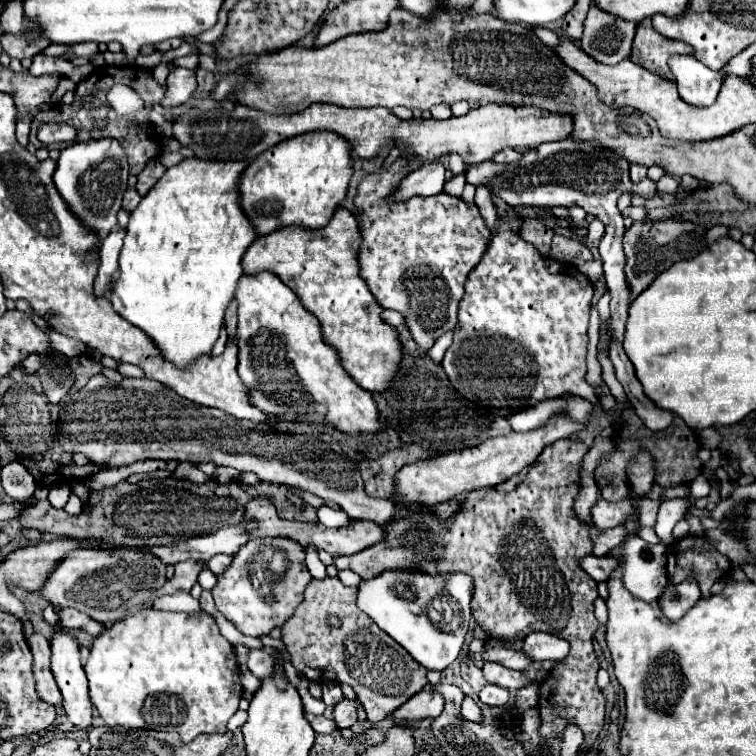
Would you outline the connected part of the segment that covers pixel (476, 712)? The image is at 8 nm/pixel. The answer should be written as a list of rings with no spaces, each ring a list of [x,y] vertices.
[[[466,697],[464,703],[462,703],[462,717],[464,717],[464,719],[470,719],[470,721],[474,721],[474,723],[480,723],[480,721],[484,719],[480,707],[478,707],[476,701],[470,699],[470,697]]]

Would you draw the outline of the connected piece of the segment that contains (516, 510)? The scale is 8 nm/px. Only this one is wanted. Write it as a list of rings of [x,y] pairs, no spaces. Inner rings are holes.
[[[564,439],[552,443],[542,451],[536,465],[526,469],[526,479],[514,491],[498,491],[496,487],[486,487],[468,493],[468,501],[464,501],[464,509],[460,515],[452,517],[448,525],[440,525],[436,517],[428,517],[428,513],[412,513],[412,517],[404,517],[404,521],[396,521],[396,525],[386,525],[388,541],[372,545],[356,555],[334,557],[336,569],[352,569],[362,579],[376,577],[384,569],[424,569],[432,575],[462,571],[474,577],[476,581],[476,597],[472,597],[472,613],[478,619],[478,625],[496,639],[522,639],[530,629],[548,631],[558,635],[570,643],[569,654],[560,662],[556,662],[549,671],[548,679],[540,683],[540,735],[544,739],[562,739],[564,729],[574,723],[584,733],[584,743],[578,753],[586,753],[594,741],[598,739],[604,717],[606,717],[606,697],[598,689],[597,672],[600,668],[592,637],[598,629],[598,621],[594,617],[592,601],[598,597],[596,581],[590,579],[580,569],[580,559],[592,555],[592,541],[588,537],[588,527],[576,521],[572,513],[574,495],[578,493],[578,469],[587,446],[580,439]]]

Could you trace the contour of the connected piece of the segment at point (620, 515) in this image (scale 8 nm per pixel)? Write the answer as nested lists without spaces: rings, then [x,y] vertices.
[[[598,499],[592,505],[592,521],[598,529],[616,527],[616,525],[622,525],[624,517],[628,513],[632,513],[632,509],[634,509],[632,499],[624,499],[624,501],[618,501],[618,503],[608,503],[604,499]]]

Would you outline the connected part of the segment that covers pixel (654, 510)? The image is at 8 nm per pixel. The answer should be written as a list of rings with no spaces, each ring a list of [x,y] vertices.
[[[640,499],[640,501],[638,501],[638,511],[640,511],[640,525],[654,527],[660,503],[661,502],[658,501],[652,501],[652,499]]]

